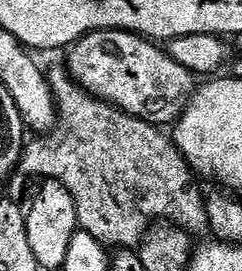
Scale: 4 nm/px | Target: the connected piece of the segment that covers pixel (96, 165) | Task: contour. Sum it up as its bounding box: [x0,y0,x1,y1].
[20,68,209,249]

